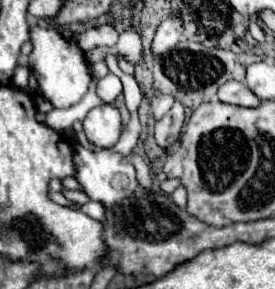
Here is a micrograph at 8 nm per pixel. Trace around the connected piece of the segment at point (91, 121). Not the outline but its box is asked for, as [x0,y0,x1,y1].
[83,104,121,148]

